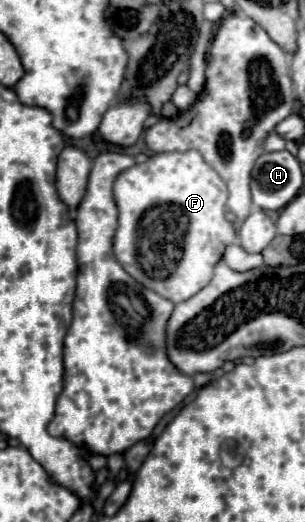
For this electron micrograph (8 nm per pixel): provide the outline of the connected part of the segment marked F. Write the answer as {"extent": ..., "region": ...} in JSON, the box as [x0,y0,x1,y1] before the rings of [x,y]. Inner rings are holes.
{"extent":[114,151,236,303],"region":[[[198,151],[184,153],[158,153],[148,161],[124,171],[114,185],[118,205],[118,229],[114,235],[114,253],[120,265],[144,287],[168,297],[172,303],[186,301],[204,289],[214,275],[216,263],[222,259],[224,249],[236,241],[236,227],[226,219],[228,189],[222,177],[204,161]],[[188,249],[188,269],[176,269],[184,251]]]}

